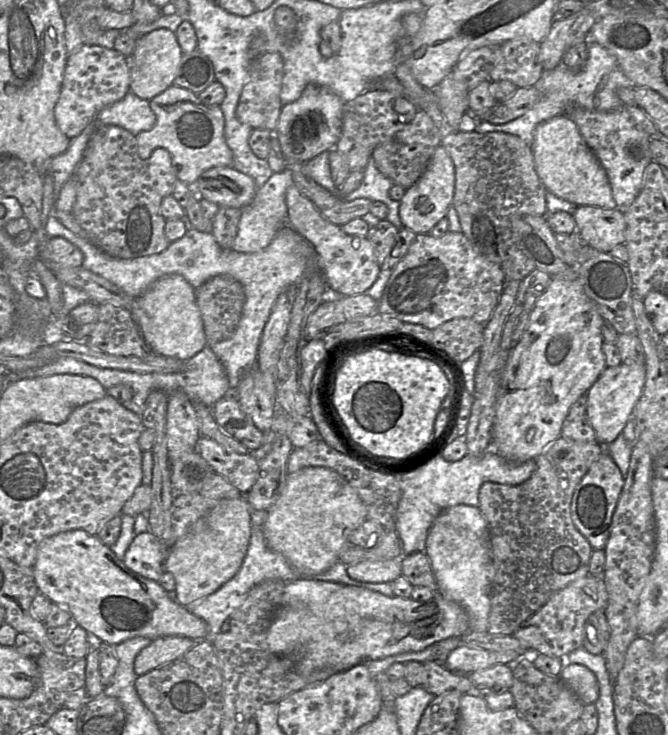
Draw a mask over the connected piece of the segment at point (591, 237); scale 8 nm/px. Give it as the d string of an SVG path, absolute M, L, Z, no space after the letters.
M578 206L572 215L584 243L602 252L625 244L626 220L619 210L598 206Z

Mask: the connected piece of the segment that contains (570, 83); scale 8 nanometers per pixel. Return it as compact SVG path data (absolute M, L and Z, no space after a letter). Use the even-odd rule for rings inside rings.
M590 41L587 49L587 62L581 72L571 72L562 61L554 69L543 71L540 79L533 85L540 92L541 99L522 116L502 124L482 121L475 130L480 133L496 131L516 135L532 145L539 124L559 115L567 115L574 108L594 112L611 112L622 108L624 103L618 97L617 91L619 88L632 88L632 82L622 71L616 57L606 48Z

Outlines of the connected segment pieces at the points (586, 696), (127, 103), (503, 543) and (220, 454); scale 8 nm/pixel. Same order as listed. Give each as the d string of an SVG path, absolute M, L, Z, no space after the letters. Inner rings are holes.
M565 663L560 678L576 693L584 705L599 698L599 684L595 674L580 664Z
M129 91L121 100L105 107L97 116L100 126L115 125L129 131L134 136L152 129L156 115L146 99Z
M560 437L550 446L548 446L545 451L535 459L537 465L536 470L530 476L530 478L523 484L517 486L486 482L484 483L479 491L479 509L485 517L489 533L490 533L490 545L491 554L495 569L495 576L491 585L491 595L490 595L490 614L488 622L488 632L493 635L512 635L516 630L532 615L534 615L542 606L544 606L548 600L558 591L567 587L572 582L586 577L589 572L589 561L593 548L587 541L587 539L579 532L575 527L571 519L571 501L573 497L574 490L578 483L581 481L583 476L587 473L590 466L595 460L598 459L599 455L603 452L603 445L599 442L577 442L571 439Z
M200 436L196 450L211 466L214 473L222 475L243 495L252 488L258 475L258 460L249 452L238 454L226 451L216 441Z

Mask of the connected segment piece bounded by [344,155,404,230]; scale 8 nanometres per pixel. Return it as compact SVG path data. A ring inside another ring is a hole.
M371 155L364 169L364 176L360 185L344 199L354 200L357 198L367 198L372 202L383 202L388 208L386 220L400 230L404 227L399 216L400 203L389 197L389 189L393 185L395 183L378 170Z

